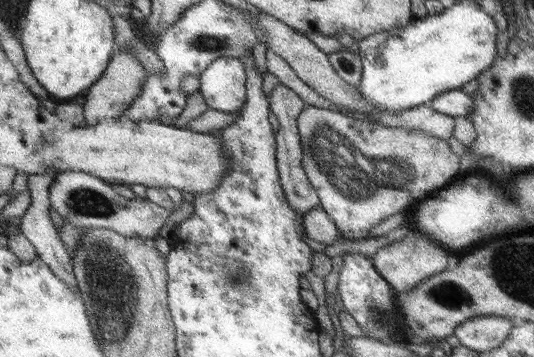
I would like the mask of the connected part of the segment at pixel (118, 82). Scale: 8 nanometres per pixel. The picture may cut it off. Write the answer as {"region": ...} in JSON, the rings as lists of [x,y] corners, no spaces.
{"region":[[[117,50],[104,75],[88,89],[86,102],[83,104],[85,121],[78,127],[96,126],[100,120],[106,120],[107,118],[123,118],[125,109],[129,105],[133,105],[133,99],[137,95],[143,93],[143,85],[145,85],[147,75],[149,73],[141,66],[141,62],[135,58],[135,54],[131,54],[127,50]]]}

